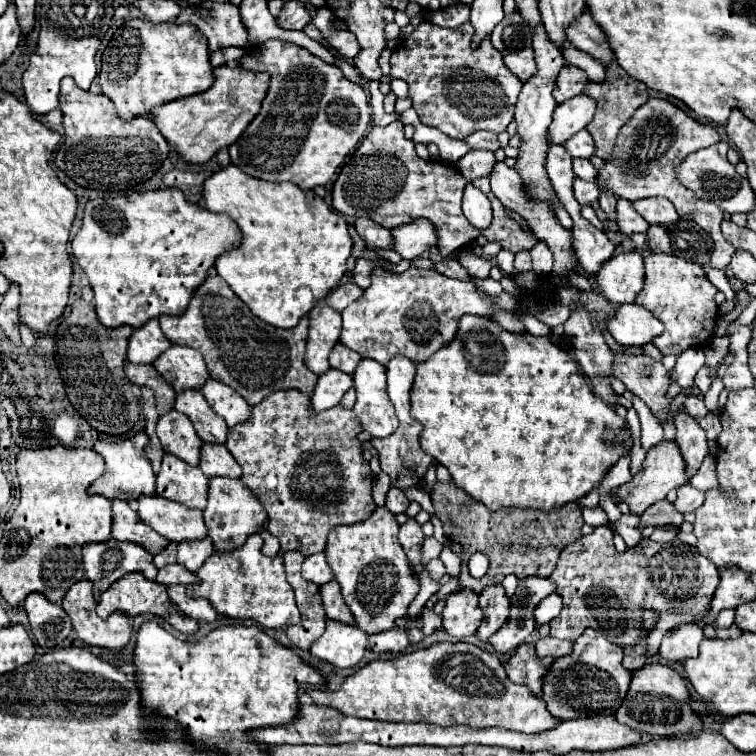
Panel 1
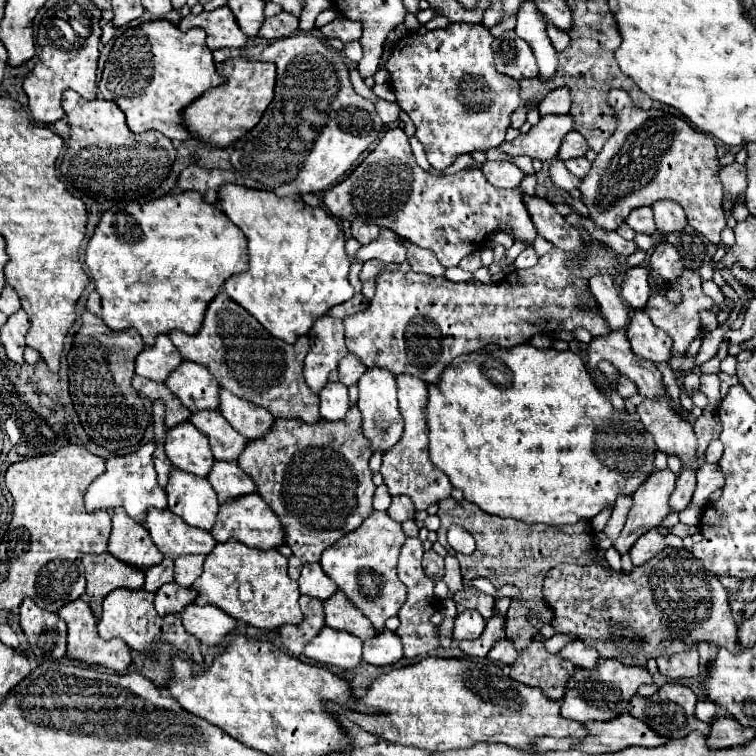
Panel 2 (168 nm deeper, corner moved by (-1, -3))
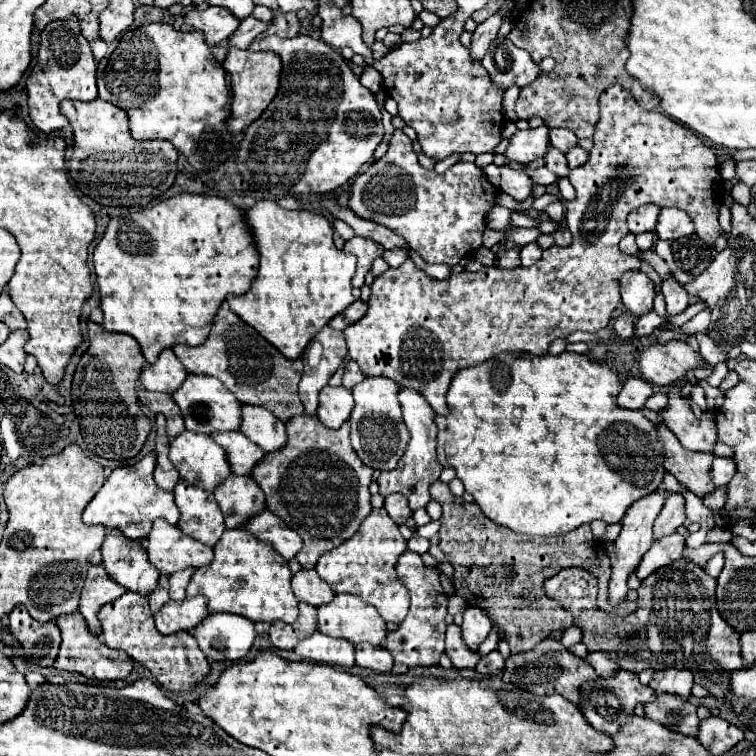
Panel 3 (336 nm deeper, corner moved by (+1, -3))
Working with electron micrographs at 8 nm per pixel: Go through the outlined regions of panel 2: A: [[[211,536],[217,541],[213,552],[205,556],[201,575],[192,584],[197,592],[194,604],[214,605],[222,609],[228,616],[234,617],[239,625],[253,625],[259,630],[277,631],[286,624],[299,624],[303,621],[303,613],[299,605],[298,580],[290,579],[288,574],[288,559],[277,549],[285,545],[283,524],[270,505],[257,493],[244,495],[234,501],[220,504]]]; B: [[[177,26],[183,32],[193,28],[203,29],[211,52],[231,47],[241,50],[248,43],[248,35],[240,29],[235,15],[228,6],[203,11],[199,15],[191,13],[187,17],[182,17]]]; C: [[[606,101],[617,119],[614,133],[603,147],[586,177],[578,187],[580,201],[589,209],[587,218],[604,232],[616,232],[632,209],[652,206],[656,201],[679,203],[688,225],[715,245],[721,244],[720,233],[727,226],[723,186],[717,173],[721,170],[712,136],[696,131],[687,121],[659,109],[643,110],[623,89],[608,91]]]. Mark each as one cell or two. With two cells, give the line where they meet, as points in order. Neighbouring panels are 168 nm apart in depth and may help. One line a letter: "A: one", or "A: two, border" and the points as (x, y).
A: two, border (217, 542), (236, 539), (255, 548), (276, 550)
B: one
C: one

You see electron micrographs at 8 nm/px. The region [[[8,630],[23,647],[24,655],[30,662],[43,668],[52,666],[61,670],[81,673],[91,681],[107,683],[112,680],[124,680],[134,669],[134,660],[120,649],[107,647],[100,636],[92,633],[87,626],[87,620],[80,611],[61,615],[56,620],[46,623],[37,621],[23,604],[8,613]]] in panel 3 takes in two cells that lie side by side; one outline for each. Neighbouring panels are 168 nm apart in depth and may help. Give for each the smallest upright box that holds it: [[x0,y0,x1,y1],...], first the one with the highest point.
[[7,604,62,668],[52,611,134,683]]

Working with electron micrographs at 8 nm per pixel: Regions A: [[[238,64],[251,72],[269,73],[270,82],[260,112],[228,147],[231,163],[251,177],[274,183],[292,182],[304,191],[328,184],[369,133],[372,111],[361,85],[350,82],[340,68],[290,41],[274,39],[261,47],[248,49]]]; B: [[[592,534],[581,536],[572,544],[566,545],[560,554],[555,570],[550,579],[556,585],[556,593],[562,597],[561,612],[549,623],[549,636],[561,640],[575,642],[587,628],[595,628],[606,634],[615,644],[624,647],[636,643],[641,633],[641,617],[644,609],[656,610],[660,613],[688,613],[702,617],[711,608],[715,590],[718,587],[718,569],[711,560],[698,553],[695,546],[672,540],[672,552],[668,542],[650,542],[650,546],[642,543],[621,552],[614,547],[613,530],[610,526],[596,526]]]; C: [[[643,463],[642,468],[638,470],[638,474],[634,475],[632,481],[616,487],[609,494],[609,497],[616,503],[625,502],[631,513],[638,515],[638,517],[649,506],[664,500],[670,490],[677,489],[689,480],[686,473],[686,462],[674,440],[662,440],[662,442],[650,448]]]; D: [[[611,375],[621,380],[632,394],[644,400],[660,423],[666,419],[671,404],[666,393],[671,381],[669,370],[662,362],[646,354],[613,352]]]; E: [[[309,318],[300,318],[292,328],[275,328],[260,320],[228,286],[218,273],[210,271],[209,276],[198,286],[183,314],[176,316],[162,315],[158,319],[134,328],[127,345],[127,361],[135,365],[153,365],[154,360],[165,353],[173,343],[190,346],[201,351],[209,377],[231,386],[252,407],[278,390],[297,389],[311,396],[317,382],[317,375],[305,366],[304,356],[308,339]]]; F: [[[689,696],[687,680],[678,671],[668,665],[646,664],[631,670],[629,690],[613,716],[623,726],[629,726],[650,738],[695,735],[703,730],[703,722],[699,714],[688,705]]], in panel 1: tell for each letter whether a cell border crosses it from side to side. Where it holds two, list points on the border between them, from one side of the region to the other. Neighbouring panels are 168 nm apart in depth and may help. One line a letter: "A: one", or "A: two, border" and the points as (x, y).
A: one
B: one
C: one
D: one
E: two, border (158, 319), (161, 331), (173, 342)
F: one

